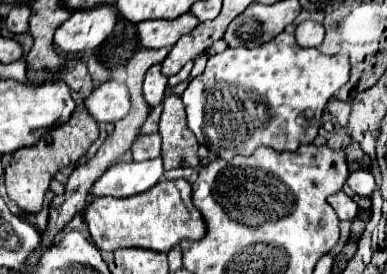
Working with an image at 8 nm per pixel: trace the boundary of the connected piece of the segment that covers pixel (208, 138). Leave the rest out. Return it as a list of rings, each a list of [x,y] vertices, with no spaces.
[[[280,33],[276,35],[270,43],[264,43],[262,47],[256,47],[256,49],[244,49],[244,47],[238,47],[238,49],[226,49],[218,55],[214,55],[212,59],[208,59],[208,65],[206,65],[206,71],[192,79],[186,87],[186,91],[182,93],[182,101],[184,101],[184,107],[186,107],[186,121],[188,121],[188,129],[194,133],[194,137],[198,139],[200,145],[204,145],[208,151],[212,151],[216,157],[222,157],[222,159],[232,159],[234,155],[252,155],[260,145],[266,145],[266,147],[272,147],[274,151],[296,151],[300,145],[304,143],[312,143],[318,135],[318,129],[320,129],[320,119],[322,119],[322,113],[324,113],[324,107],[326,103],[330,101],[330,97],[342,87],[348,83],[348,77],[350,77],[350,61],[346,55],[324,55],[320,53],[318,49],[302,49],[296,45],[296,39],[294,35],[290,33]]]

